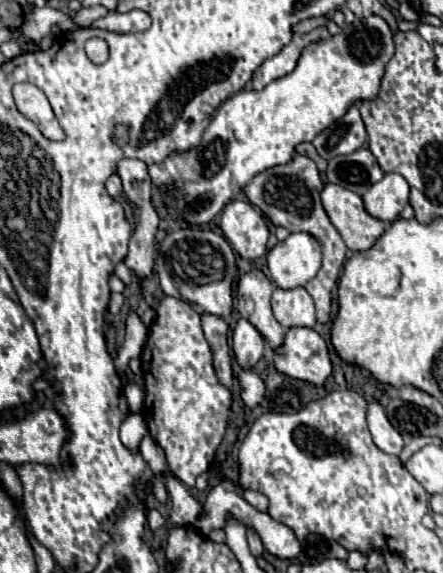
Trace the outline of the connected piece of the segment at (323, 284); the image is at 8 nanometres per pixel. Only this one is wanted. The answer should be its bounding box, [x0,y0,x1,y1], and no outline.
[244,154,346,324]

